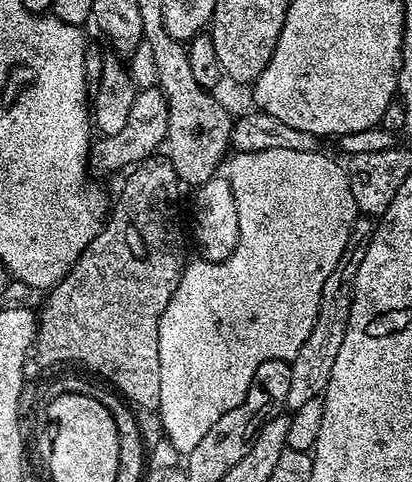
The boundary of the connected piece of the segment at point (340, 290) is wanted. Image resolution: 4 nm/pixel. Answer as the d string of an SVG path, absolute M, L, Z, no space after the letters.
M357 216L350 239L346 243L346 251L342 259L338 259L338 267L322 283L322 299L318 307L318 315L314 319L314 331L302 343L302 351L292 358L290 364L290 395L286 402L289 410L302 407L309 399L320 397L324 388L330 383L330 371L334 371L334 359L338 359L338 351L342 348L342 339L346 335L346 323L350 323L350 303L352 302L352 284L358 271L358 263L362 263L362 255L372 238L373 222L369 218Z

